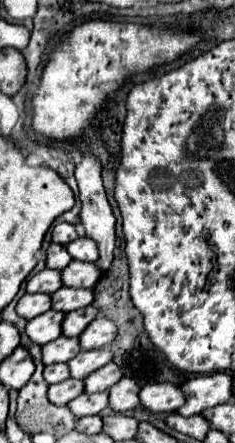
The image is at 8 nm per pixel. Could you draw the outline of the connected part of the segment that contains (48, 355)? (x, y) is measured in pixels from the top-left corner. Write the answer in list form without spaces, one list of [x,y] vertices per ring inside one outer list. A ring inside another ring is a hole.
[[[60,336],[52,340],[50,344],[42,346],[42,362],[44,364],[56,364],[56,362],[70,362],[80,352],[78,338],[66,338]]]

